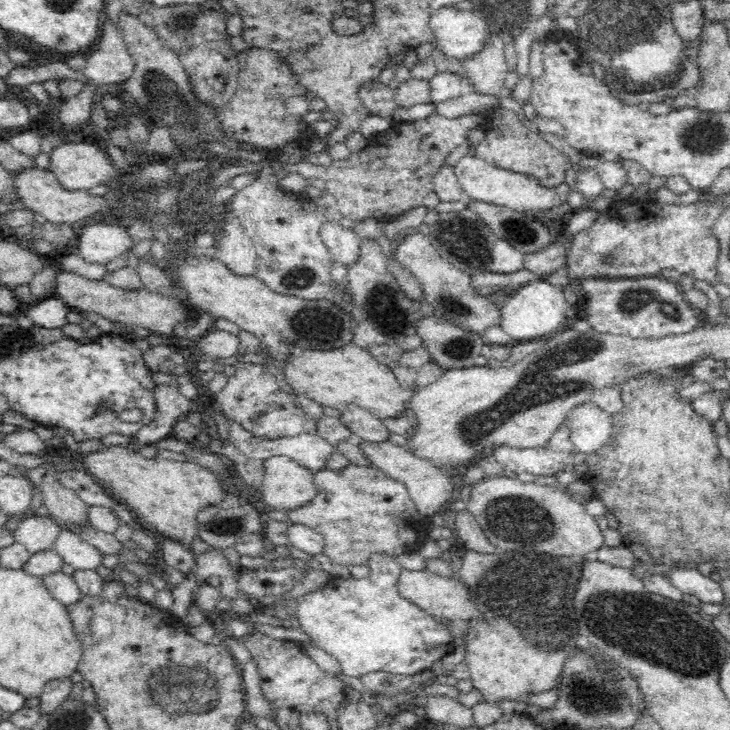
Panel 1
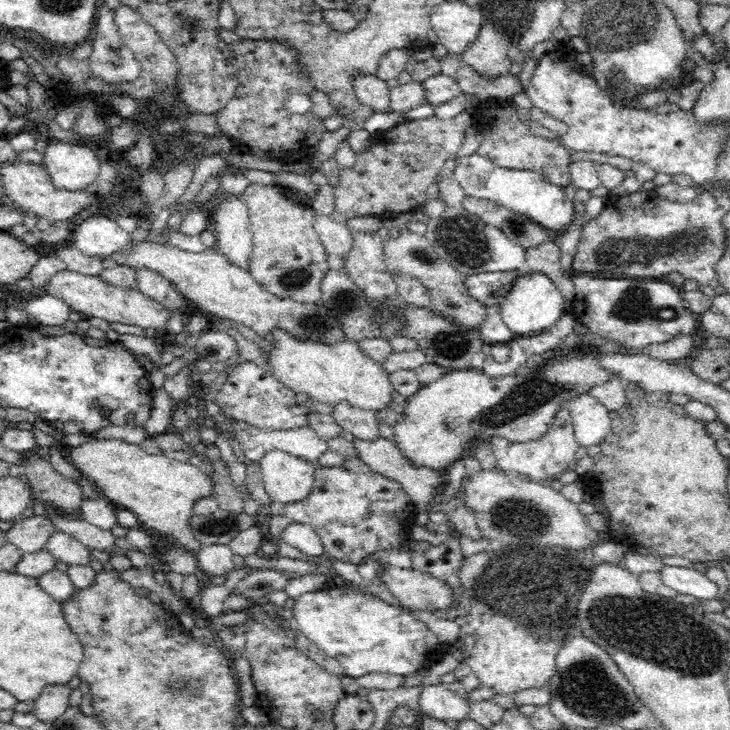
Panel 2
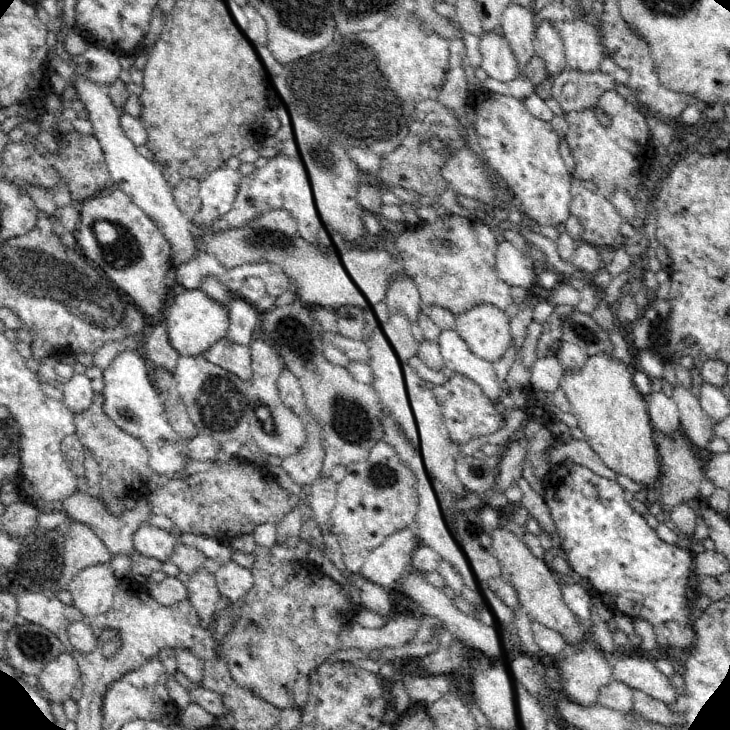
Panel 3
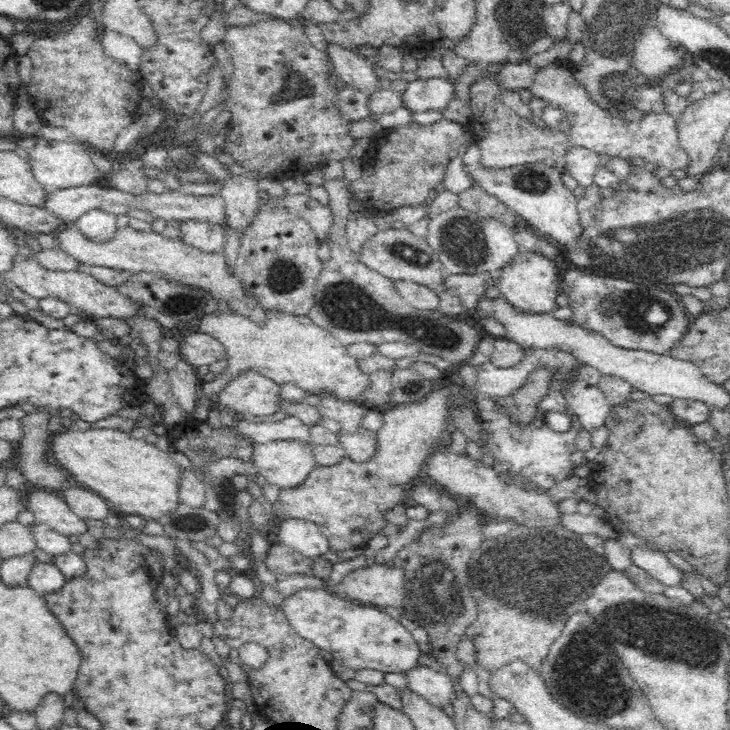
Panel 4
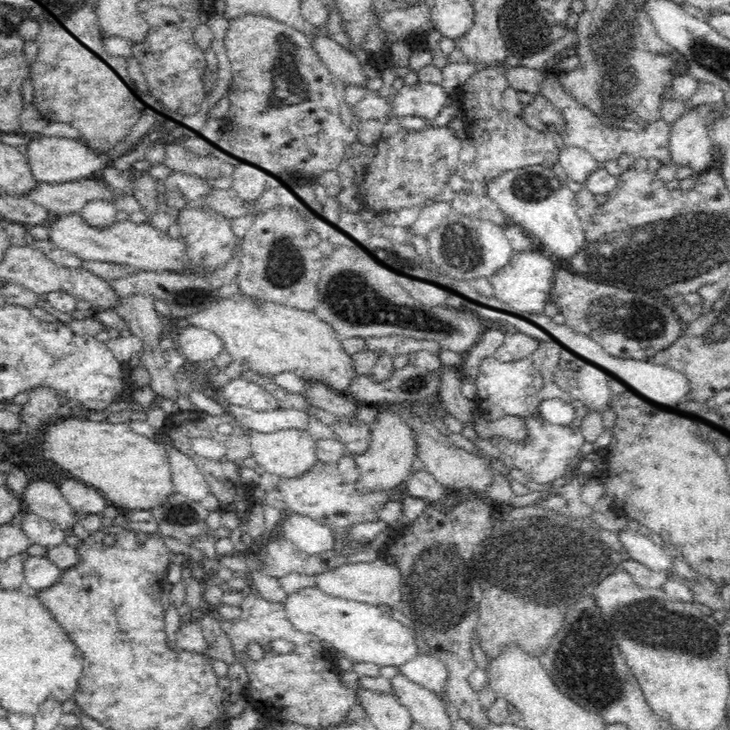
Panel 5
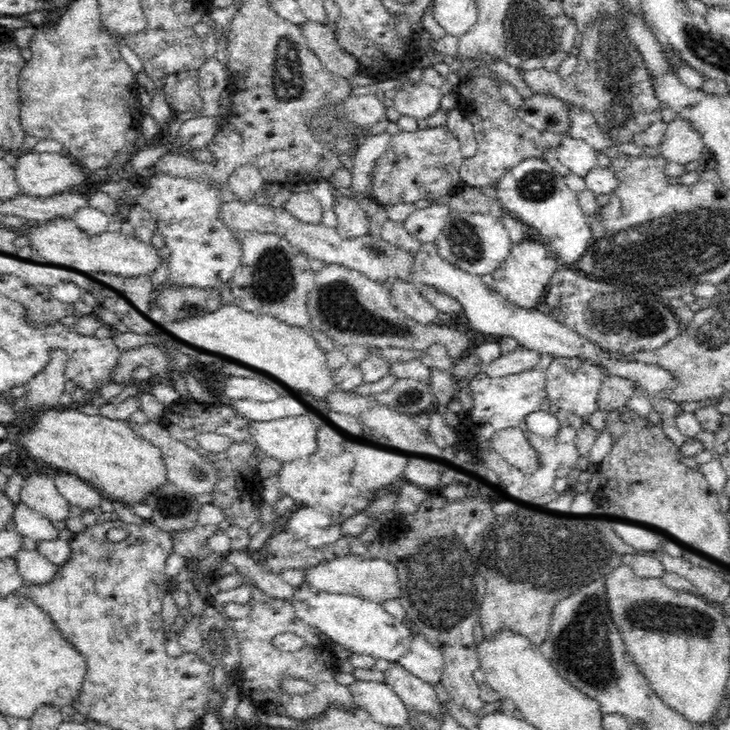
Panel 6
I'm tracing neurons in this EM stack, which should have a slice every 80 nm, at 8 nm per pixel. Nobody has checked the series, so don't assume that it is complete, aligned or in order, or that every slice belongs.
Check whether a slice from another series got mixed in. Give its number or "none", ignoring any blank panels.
none

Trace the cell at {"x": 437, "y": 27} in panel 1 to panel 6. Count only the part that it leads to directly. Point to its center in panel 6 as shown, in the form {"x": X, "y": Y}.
{"x": 456, "y": 9}

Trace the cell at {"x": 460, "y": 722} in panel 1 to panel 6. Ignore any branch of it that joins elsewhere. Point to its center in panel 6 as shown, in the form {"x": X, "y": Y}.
{"x": 423, "y": 660}

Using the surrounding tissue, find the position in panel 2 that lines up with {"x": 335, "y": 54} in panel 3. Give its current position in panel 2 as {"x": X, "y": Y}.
{"x": 569, "y": 604}

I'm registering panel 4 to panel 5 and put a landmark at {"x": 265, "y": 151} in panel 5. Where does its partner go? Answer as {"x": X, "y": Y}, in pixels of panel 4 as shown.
{"x": 269, "y": 144}

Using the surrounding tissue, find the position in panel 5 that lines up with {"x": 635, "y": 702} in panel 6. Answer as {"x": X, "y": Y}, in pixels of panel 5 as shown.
{"x": 633, "y": 707}

